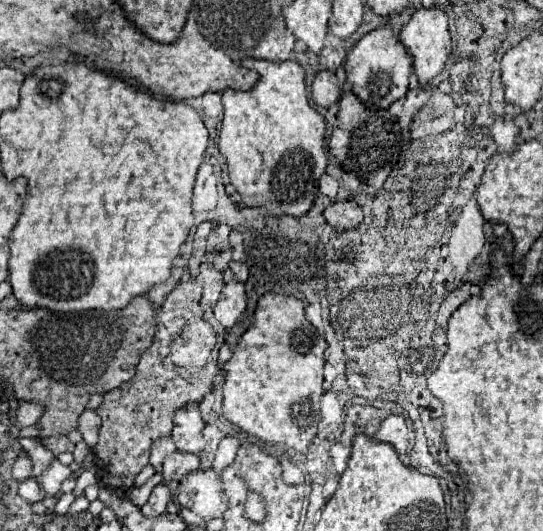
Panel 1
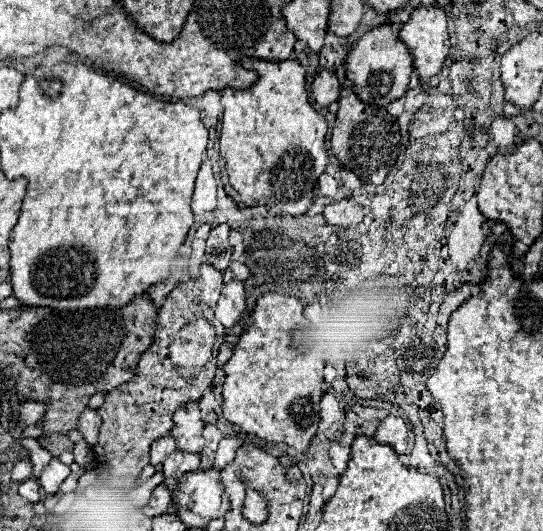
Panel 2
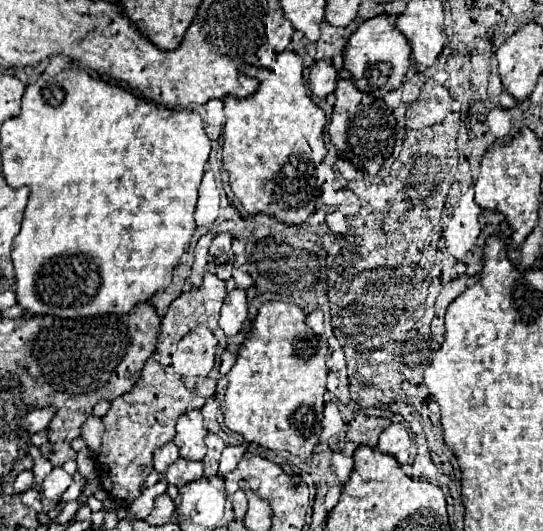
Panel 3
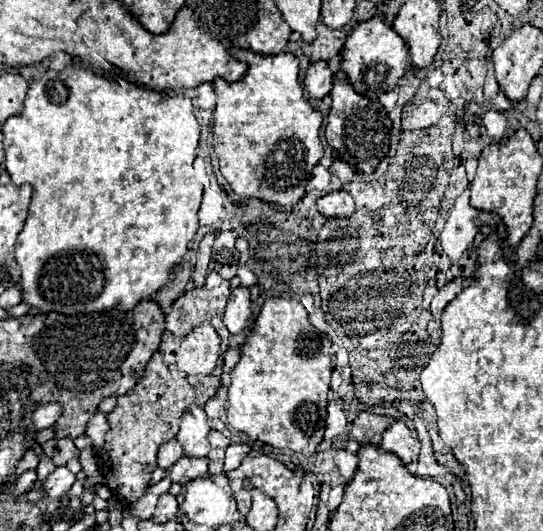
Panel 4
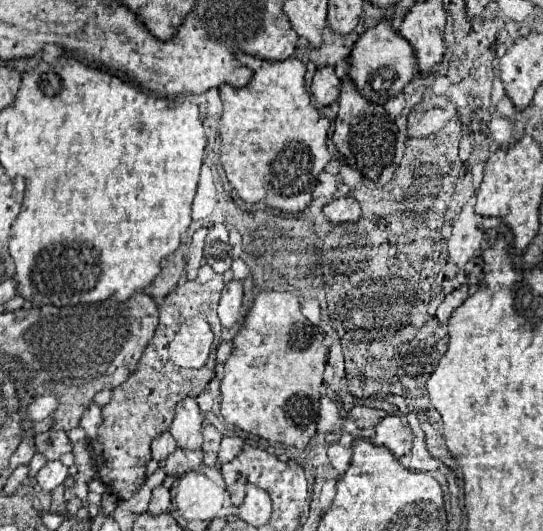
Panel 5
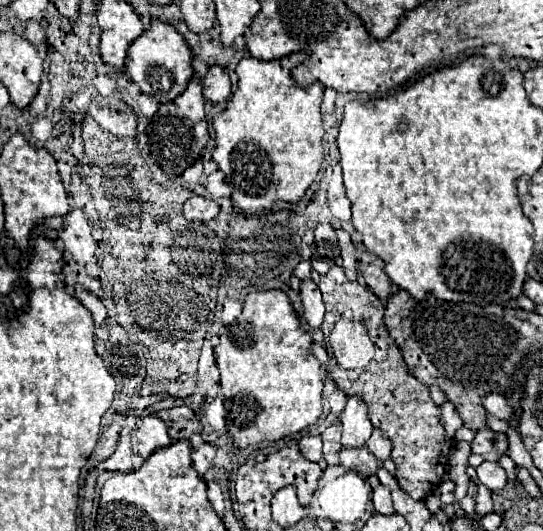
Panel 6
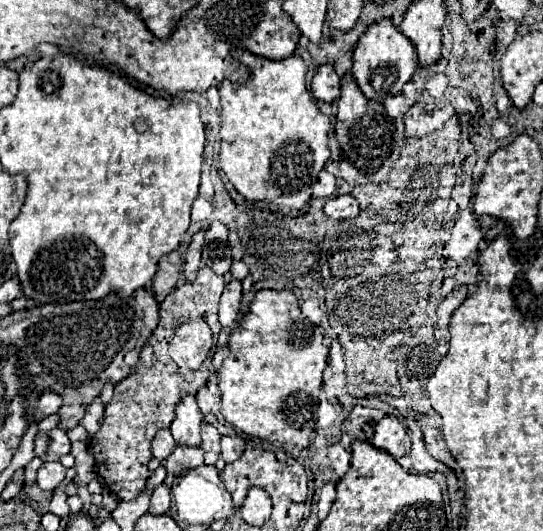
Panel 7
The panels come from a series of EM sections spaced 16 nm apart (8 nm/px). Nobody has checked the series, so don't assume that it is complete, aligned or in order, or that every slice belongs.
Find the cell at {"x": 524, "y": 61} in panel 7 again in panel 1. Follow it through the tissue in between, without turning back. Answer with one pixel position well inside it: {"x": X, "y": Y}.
{"x": 525, "y": 69}

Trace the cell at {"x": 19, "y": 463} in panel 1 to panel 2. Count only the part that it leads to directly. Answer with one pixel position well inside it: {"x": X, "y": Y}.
{"x": 23, "y": 471}

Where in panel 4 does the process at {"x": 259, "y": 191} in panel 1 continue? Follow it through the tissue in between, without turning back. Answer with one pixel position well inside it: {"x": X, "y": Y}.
{"x": 267, "y": 135}

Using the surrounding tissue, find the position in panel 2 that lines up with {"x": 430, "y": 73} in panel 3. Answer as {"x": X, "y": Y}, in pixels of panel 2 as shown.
{"x": 433, "y": 82}

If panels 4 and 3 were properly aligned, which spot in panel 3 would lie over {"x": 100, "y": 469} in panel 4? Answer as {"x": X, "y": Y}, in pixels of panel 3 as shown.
{"x": 96, "y": 471}

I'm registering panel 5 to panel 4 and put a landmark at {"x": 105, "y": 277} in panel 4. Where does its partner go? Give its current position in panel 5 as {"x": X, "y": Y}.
{"x": 98, "y": 270}

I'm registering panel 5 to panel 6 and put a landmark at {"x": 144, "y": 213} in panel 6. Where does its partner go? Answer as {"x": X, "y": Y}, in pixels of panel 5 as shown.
{"x": 398, "y": 213}

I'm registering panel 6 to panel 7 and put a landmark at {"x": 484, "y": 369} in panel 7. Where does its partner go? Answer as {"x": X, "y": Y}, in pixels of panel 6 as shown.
{"x": 58, "y": 369}

